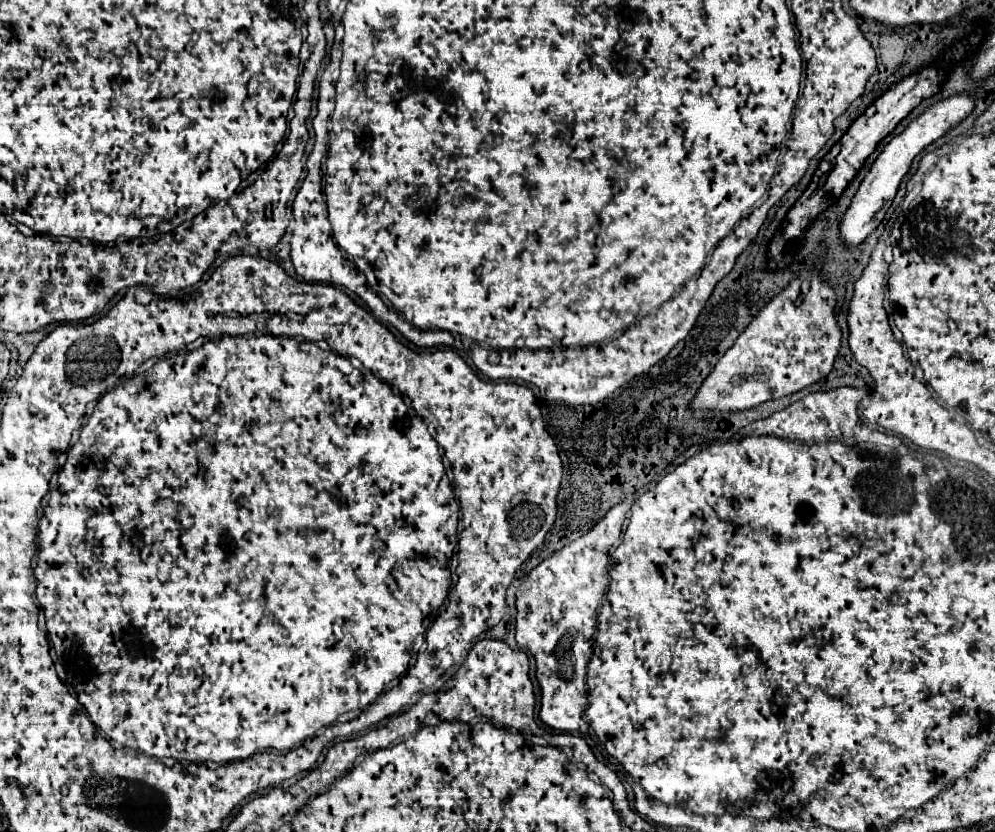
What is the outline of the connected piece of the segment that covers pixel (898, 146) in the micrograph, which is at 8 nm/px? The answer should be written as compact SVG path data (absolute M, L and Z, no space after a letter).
M961 93L961 95L953 95L949 99L943 99L939 103L935 103L931 109L927 109L921 117L917 117L901 135L893 137L881 151L881 155L875 159L871 171L865 175L863 183L859 185L851 205L847 207L841 223L839 223L839 233L841 233L841 239L845 243L845 247L853 249L857 247L859 243L863 243L875 229L877 225L881 223L881 219L885 217L887 209L891 207L893 199L895 199L895 193L899 189L899 183L901 179L907 175L909 167L911 167L911 161L917 153L921 153L929 143L933 143L935 139L939 139L941 135L945 135L951 127L955 127L957 123L961 123L971 111L973 111L975 103L969 95Z

